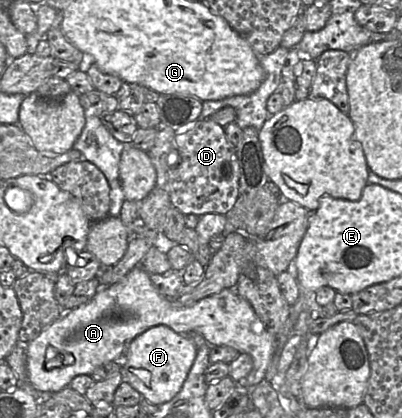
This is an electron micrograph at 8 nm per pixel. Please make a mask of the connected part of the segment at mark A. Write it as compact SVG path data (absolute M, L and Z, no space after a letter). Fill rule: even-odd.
M140 265L136 266L119 282L99 291L88 302L65 311L57 320L47 326L27 345L27 374L31 386L39 393L55 393L69 386L77 375L91 375L100 365L110 361L122 361L132 340L147 329L165 325L177 333L197 331L210 344L228 345L240 353L248 353L253 358L253 367L249 374L236 384L252 386L260 383L276 351L276 338L265 328L251 304L229 288L207 296L191 306L173 305L169 298L162 296L150 281L148 274Z

